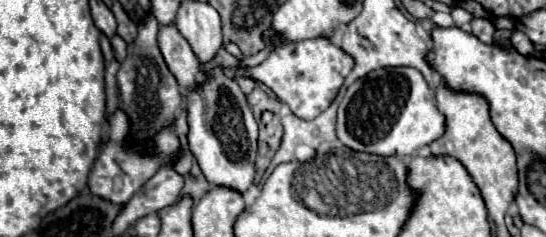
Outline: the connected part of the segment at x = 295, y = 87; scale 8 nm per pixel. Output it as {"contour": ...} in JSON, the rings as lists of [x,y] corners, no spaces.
{"contour":[[[315,38],[315,40],[297,42],[297,44],[291,44],[291,42],[281,44],[267,56],[263,64],[255,68],[239,70],[235,78],[245,74],[257,82],[267,84],[279,96],[279,100],[291,108],[295,116],[303,120],[313,120],[323,110],[329,108],[345,76],[351,72],[351,68],[353,68],[353,58],[349,54],[345,54],[327,38]]]}

